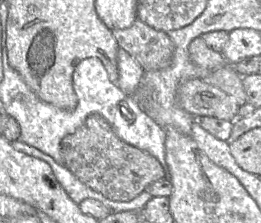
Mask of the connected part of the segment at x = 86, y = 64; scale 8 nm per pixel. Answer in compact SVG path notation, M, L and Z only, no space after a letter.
M87 57L78 62L73 71L72 82L78 99L77 106L81 106L82 110L86 110L85 120L93 113L102 115L121 140L157 158L164 167L167 176L168 173L170 174L165 150L166 130L137 106L131 94L126 94L116 83L109 79L107 70L98 57Z

